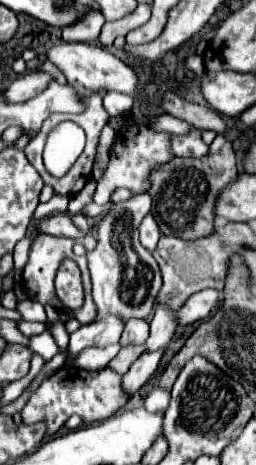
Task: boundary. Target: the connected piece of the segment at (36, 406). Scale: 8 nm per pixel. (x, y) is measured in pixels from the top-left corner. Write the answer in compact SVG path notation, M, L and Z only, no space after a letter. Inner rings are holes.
M60 368L50 378L46 378L38 390L30 396L28 404L22 408L22 420L26 424L34 424L38 420L44 420L48 426L48 434L58 432L58 428L72 416L78 414L84 424L94 424L112 418L118 410L122 410L128 402L128 398L122 394L120 388L122 376L104 368L96 372L88 370L64 370Z

